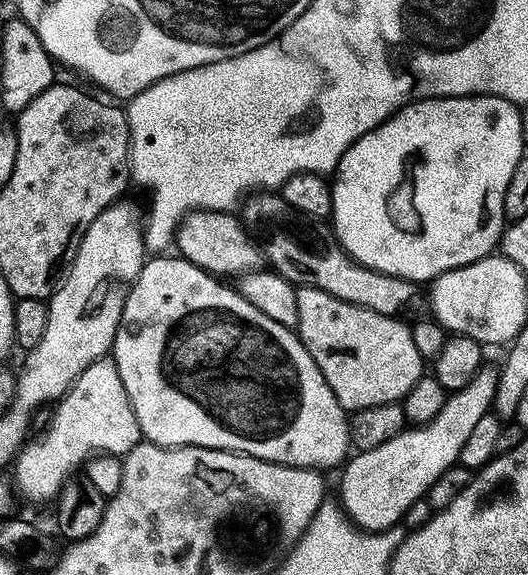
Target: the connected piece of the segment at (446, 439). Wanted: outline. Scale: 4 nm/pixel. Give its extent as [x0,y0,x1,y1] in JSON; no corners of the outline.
[338,367,498,532]

